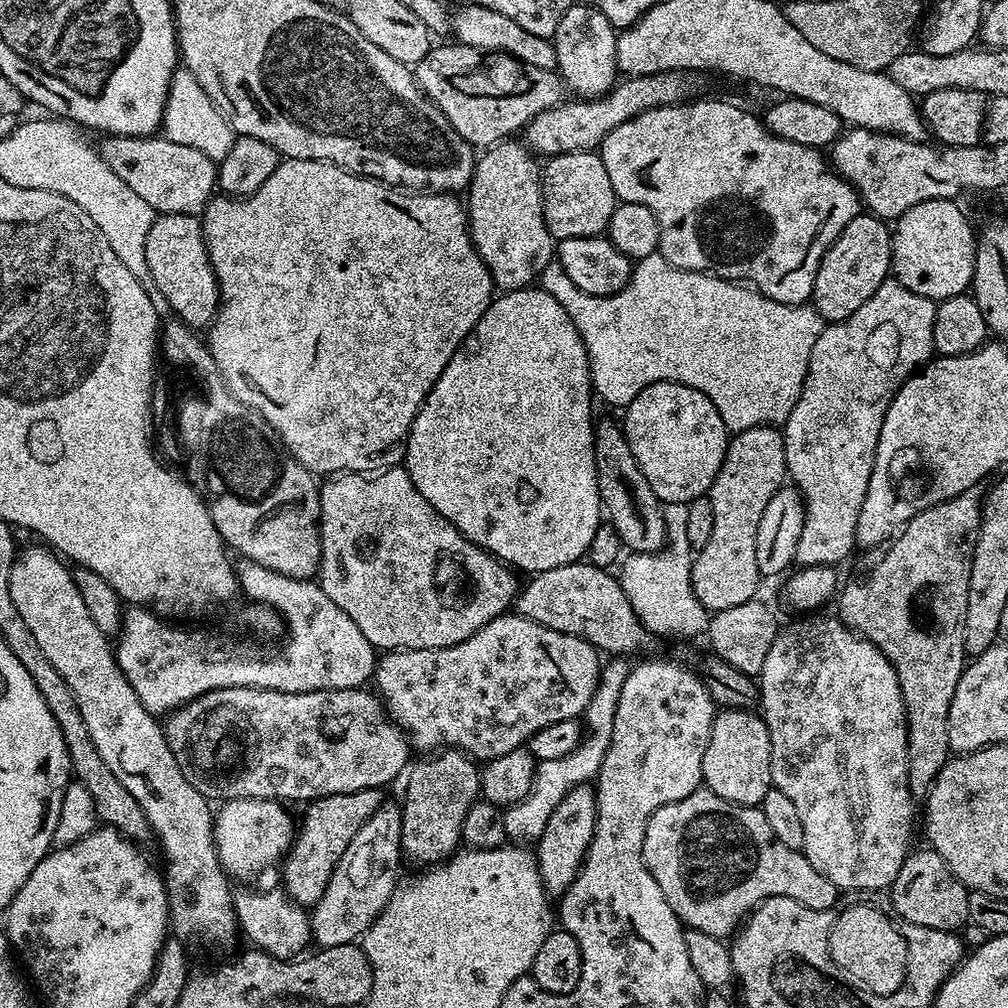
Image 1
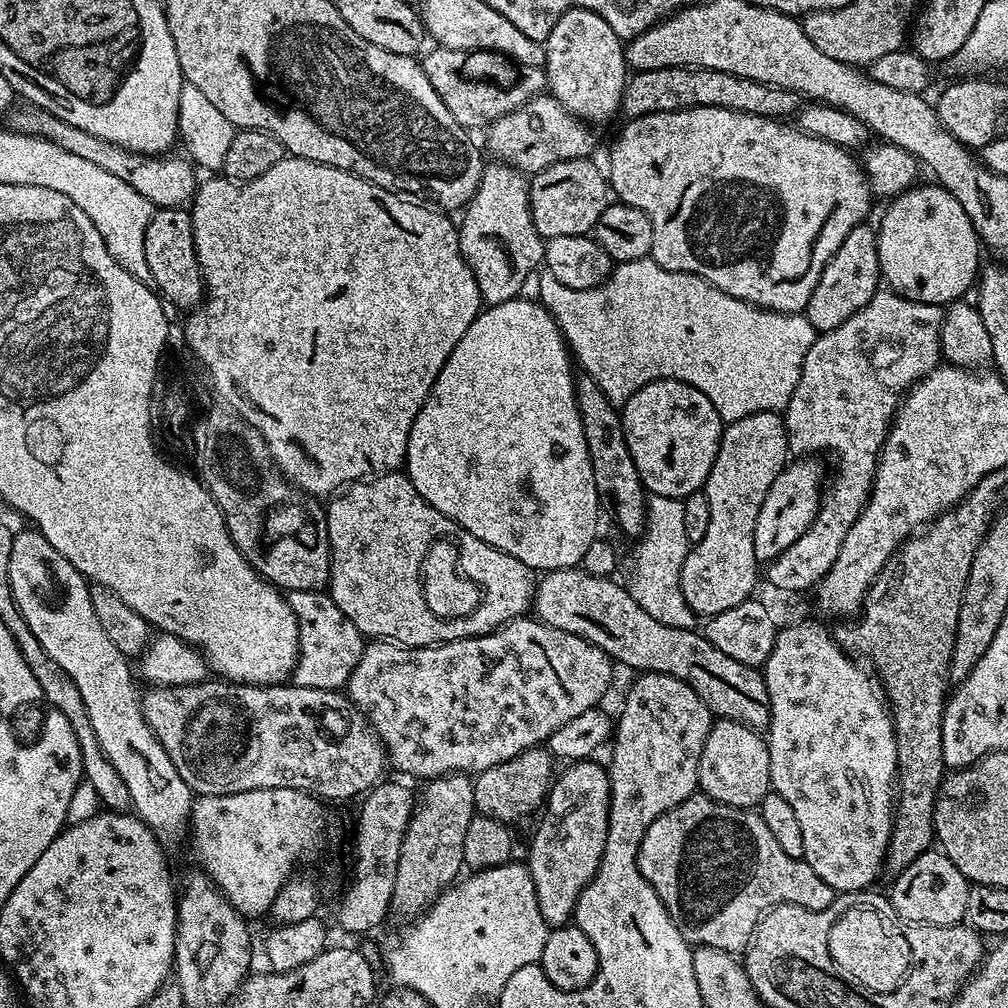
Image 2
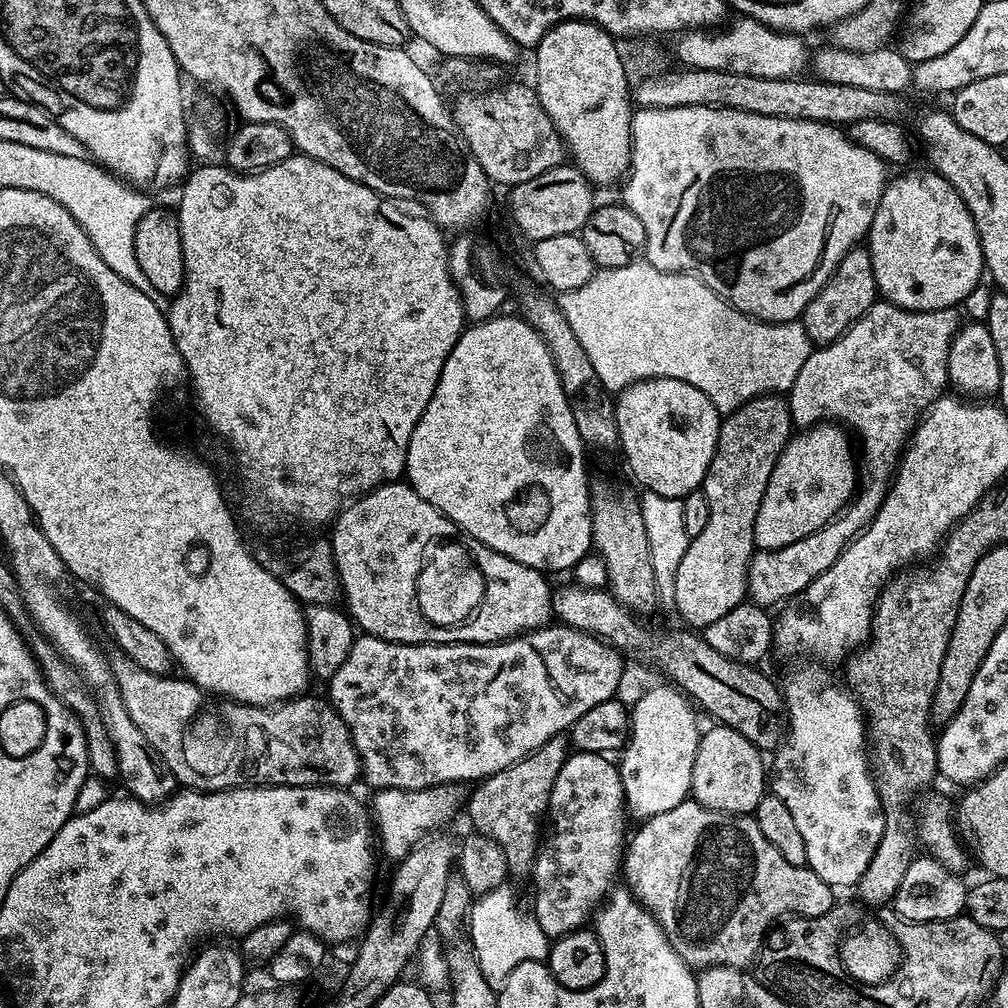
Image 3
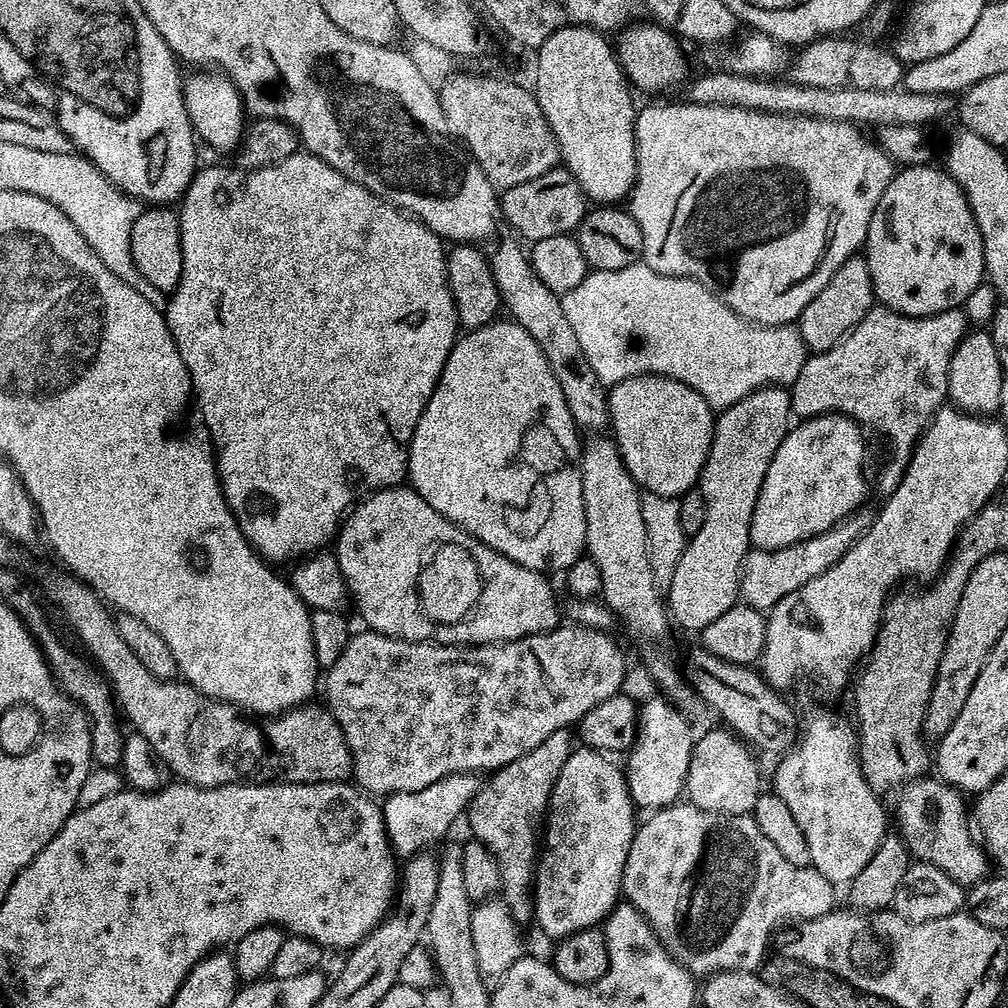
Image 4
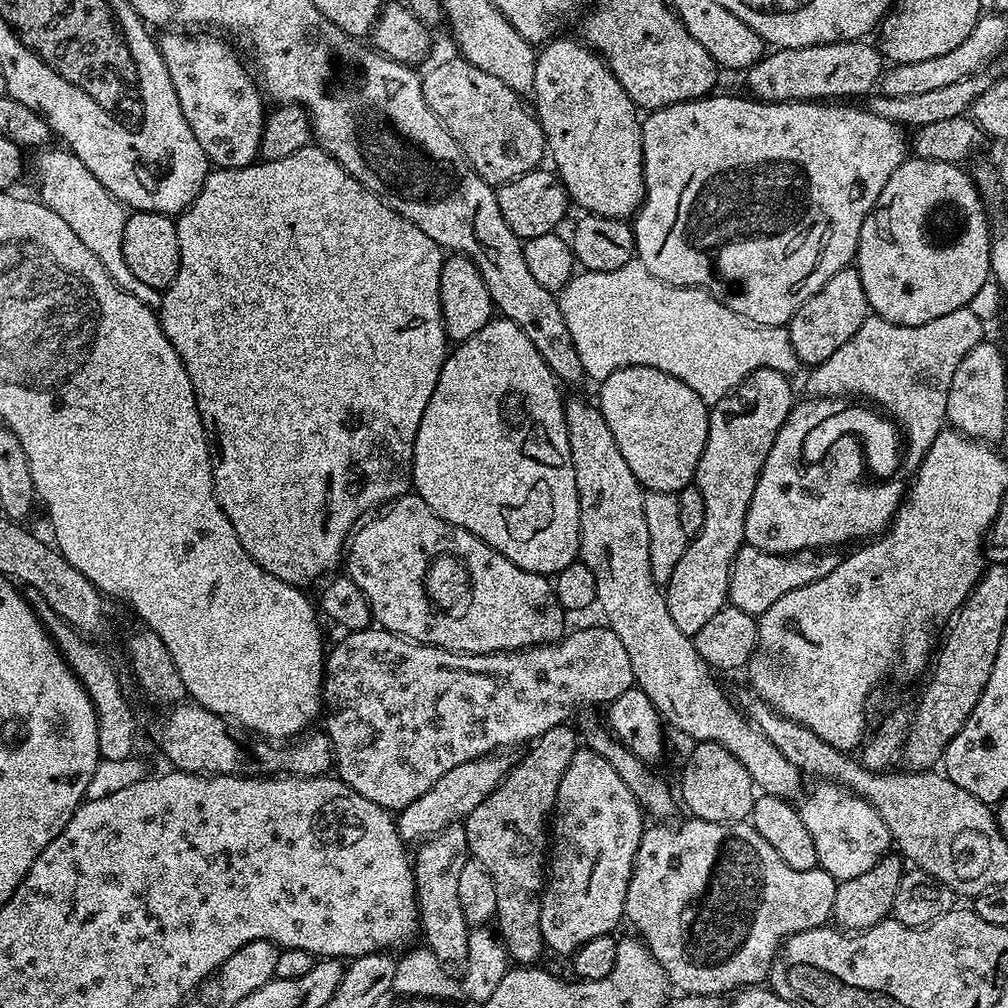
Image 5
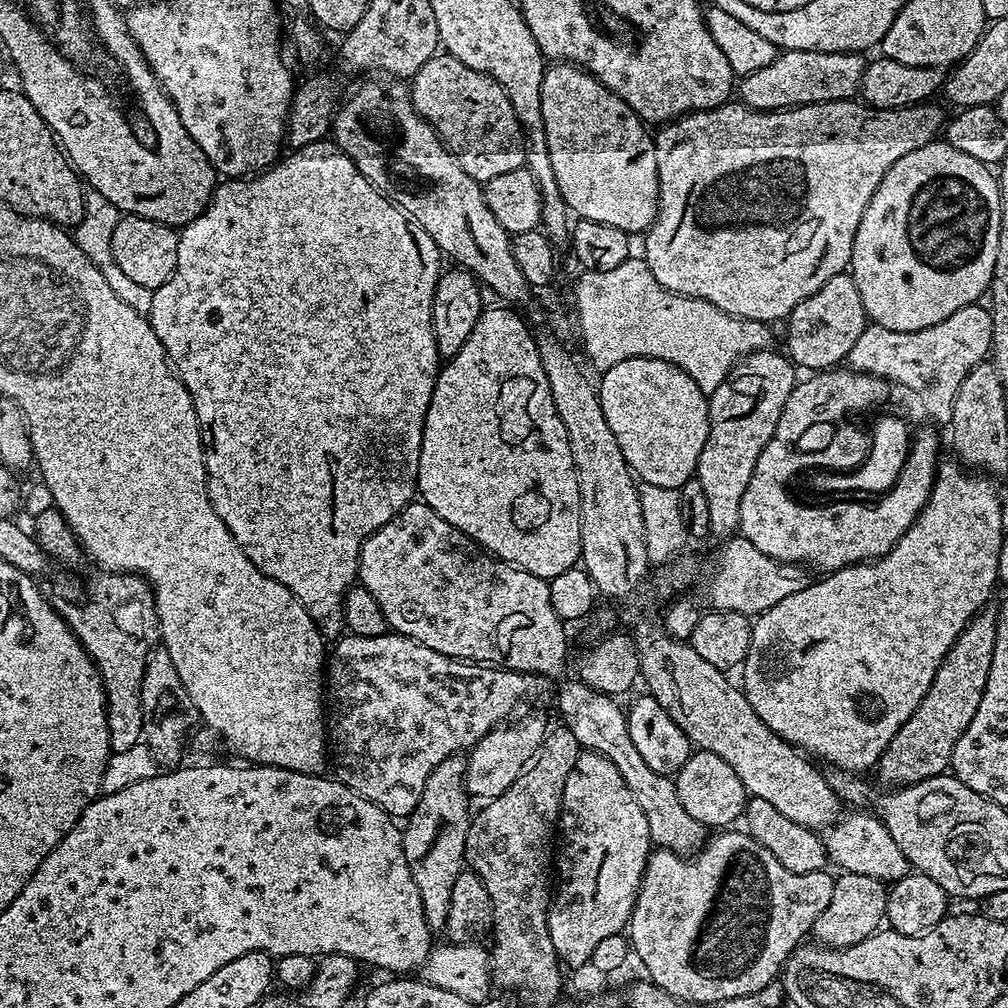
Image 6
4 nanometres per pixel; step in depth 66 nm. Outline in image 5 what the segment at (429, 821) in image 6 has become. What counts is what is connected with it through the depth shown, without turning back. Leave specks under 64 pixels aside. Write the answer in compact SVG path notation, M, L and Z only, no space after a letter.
M463 823L448 824L445 828L431 833L420 846L416 856L414 852L414 875L423 943L443 965L463 965L467 958L470 935L470 926L462 918L462 902L458 902L458 878L462 874L462 866L466 866L470 858Z

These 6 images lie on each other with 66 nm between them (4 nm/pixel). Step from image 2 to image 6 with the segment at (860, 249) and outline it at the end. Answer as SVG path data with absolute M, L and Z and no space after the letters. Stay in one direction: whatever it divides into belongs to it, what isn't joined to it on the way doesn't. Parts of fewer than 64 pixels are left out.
M842 271L830 278L830 282L814 290L810 298L802 298L802 302L798 302L798 306L794 306L794 310L786 317L786 355L797 369L831 370L847 361L850 350L854 350L854 342L858 342L862 330L869 323L862 298L858 294L858 286L854 286L854 278L847 271Z

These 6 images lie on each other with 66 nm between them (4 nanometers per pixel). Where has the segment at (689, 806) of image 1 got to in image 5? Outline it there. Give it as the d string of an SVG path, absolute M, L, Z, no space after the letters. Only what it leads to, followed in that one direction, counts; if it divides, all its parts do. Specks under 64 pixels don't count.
M687 818L681 824L676 824L671 828L671 823L660 822L656 825L657 828L652 826L645 827L642 838L638 842L638 854L634 858L634 870L630 874L630 886L626 890L626 906L624 907L624 915L627 923L636 924L639 939L644 941L644 945L652 951L652 956L662 966L662 970L668 975L668 983L673 989L679 990L681 993L690 996L715 996L719 997L720 992L728 992L727 994L735 993L741 988L749 986L760 986L768 979L768 972L772 968L772 960L778 955L781 944L788 939L789 936L794 935L795 932L801 932L802 930L810 930L811 928L818 928L827 925L832 920L832 907L834 906L834 894L836 893L837 880L832 877L825 868L819 866L811 868L810 870L793 870L791 866L786 866L786 862L782 862L782 858L778 858L778 854L770 846L770 842L766 842L766 838L762 838L762 834L758 834L758 830L752 828L751 823L741 822L739 824L723 824L722 822L706 822L705 820L698 820L695 818Z

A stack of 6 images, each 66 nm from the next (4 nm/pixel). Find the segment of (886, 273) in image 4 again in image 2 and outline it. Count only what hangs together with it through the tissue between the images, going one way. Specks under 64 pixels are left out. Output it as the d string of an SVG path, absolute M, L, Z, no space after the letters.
M935 182L922 184L913 186L895 197L889 203L892 205L885 210L880 224L878 223L876 245L880 275L883 283L899 296L914 302L947 306L952 301L961 299L965 295L964 291L968 287L969 291L977 283L978 273L982 267L982 259L980 260L982 245L970 218L966 218L966 210L962 210L962 202L958 202L958 198L954 198L952 192L946 191Z

